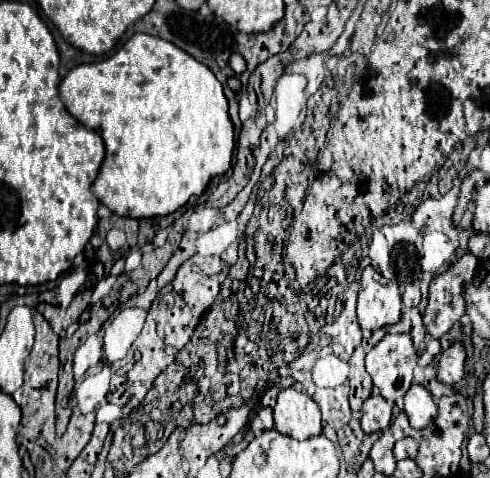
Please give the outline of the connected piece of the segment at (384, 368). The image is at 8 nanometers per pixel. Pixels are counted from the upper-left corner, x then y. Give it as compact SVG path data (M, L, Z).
M386 334L368 354L366 370L380 396L396 404L412 384L412 372L418 362L410 334Z

